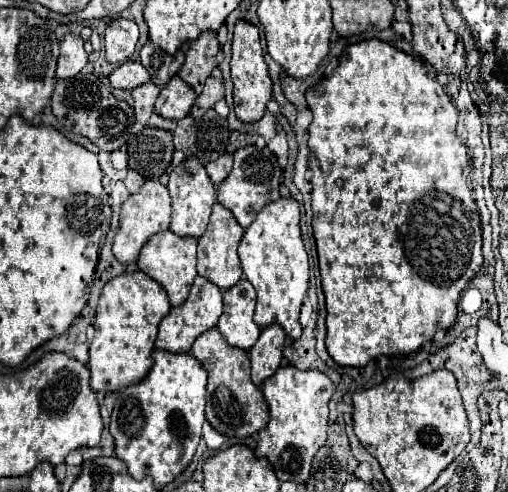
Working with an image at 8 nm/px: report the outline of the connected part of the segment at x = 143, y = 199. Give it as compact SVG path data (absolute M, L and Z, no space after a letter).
M145 180L141 190L137 194L131 194L121 206L119 228L117 228L115 242L113 242L113 254L125 264L135 262L139 258L143 244L153 234L169 228L169 218L171 218L171 198L169 198L167 188L159 180Z

